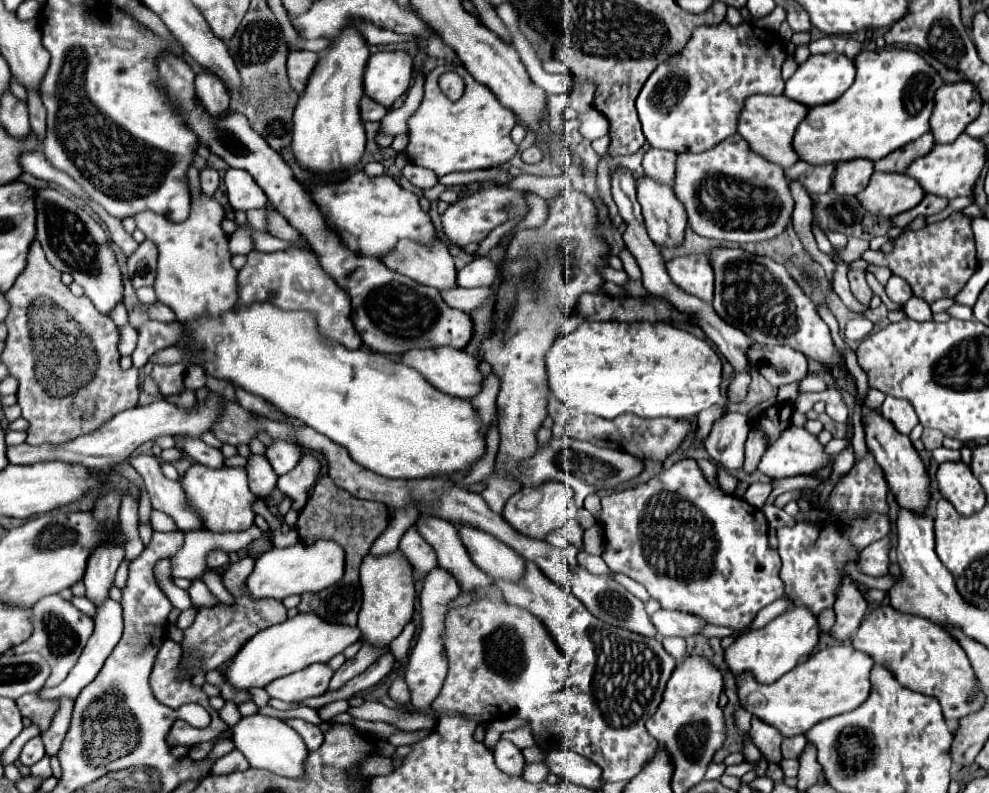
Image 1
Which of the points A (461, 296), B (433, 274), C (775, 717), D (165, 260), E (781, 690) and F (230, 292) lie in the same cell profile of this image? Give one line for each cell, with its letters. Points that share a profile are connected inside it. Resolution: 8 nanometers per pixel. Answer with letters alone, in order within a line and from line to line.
A
B
C E
D F

